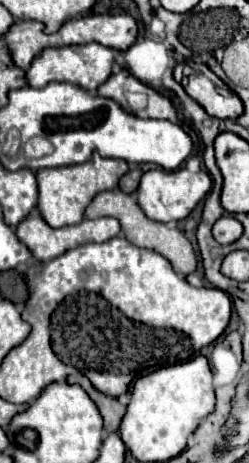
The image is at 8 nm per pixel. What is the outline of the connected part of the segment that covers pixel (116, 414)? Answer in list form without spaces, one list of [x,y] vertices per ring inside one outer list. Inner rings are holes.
[[[72,374],[68,376],[68,384],[80,384],[84,388],[84,392],[94,400],[94,404],[98,406],[102,420],[104,420],[104,430],[106,432],[116,432],[120,426],[120,420],[126,412],[126,406],[120,404],[116,398],[110,398],[98,390],[94,390],[94,386],[90,384],[90,380],[84,374]]]

